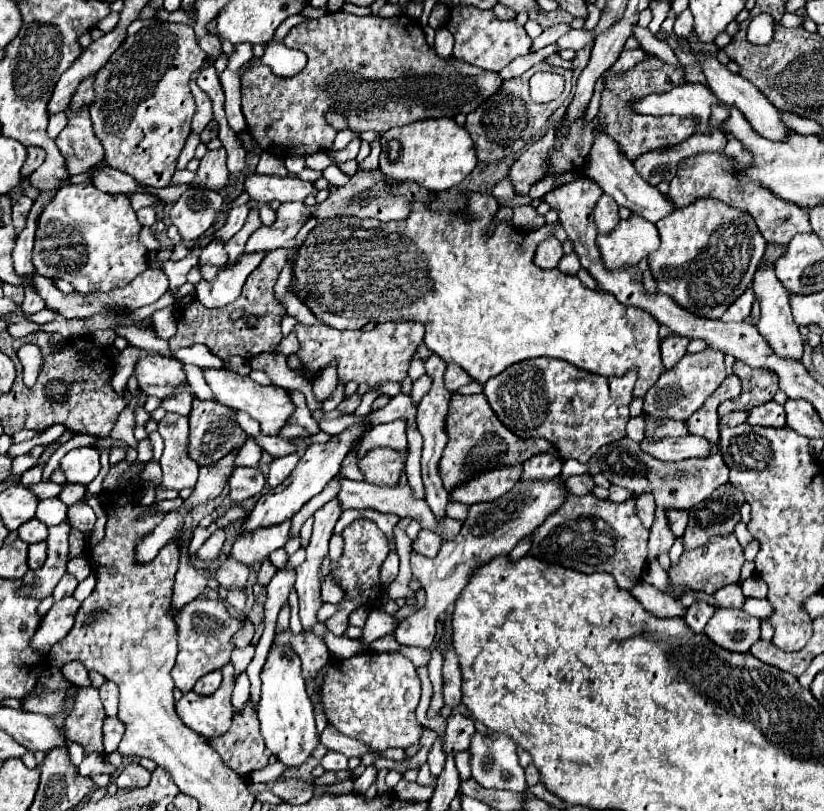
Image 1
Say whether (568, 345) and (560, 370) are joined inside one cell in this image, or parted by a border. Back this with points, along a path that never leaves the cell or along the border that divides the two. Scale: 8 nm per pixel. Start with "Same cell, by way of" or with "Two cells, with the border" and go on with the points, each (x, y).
Two cells, with the border (506, 370), (514, 365), (514, 363), (519, 363), (520, 361), (547, 357), (567, 361), (590, 373), (606, 377), (616, 377)

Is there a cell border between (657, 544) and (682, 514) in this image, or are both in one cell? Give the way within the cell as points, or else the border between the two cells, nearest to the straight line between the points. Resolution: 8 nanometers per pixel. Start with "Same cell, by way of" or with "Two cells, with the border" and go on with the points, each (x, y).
Two cells, with the border (667, 510), (670, 529), (674, 532), (674, 535), (676, 535), (677, 538)

